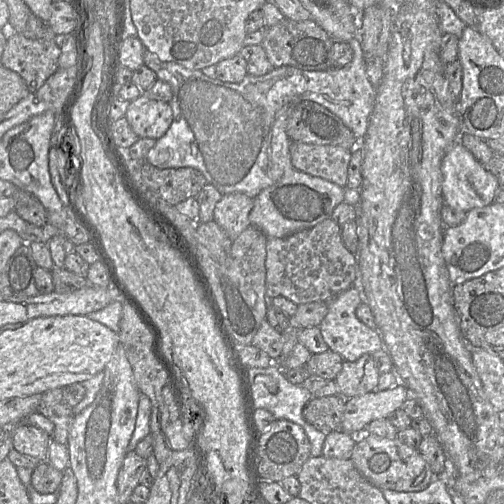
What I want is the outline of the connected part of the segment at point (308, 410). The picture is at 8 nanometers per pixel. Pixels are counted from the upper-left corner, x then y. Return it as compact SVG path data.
M340 395L312 398L303 409L306 422L325 435L341 430L346 399Z

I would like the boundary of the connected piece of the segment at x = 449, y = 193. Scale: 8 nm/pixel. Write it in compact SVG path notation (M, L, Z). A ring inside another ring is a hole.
M456 141L444 155L441 172L444 204L464 212L493 203L495 193L500 188L495 176L485 170L459 141Z

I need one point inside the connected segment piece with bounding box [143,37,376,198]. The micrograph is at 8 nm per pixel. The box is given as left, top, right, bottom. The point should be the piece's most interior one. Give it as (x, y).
(235, 133)

